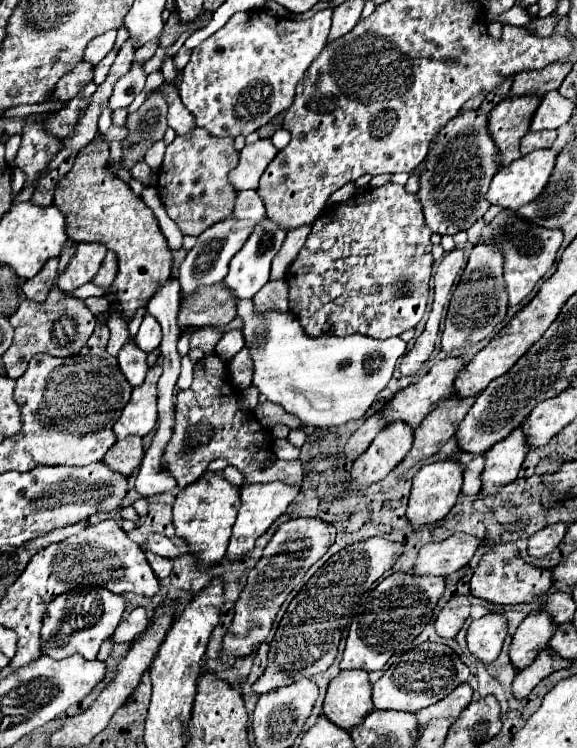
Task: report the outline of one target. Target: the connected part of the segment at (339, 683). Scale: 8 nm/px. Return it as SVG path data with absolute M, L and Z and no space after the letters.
M344 670L328 686L322 714L336 726L352 730L374 710L368 672Z

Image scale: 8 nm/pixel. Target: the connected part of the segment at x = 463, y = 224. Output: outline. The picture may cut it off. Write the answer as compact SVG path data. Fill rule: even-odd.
M464 110L454 116L440 132L428 150L424 168L418 172L420 190L416 196L424 206L424 218L436 234L456 234L460 228L468 230L490 208L486 192L490 180L498 172L500 152L488 136L488 114L480 110ZM458 218L458 220L454 220Z

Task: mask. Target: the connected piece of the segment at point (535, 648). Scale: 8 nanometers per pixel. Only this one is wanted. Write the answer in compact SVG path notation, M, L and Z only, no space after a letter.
M536 612L524 618L524 622L516 628L516 634L510 644L510 662L516 670L524 670L534 662L540 650L548 646L552 632L556 630L554 620L548 614Z

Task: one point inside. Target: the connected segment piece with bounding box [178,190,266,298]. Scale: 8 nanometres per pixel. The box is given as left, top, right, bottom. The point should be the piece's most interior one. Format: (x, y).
(207, 263)

